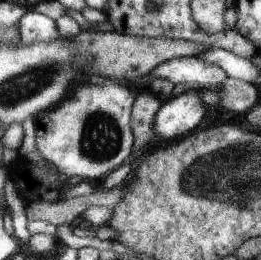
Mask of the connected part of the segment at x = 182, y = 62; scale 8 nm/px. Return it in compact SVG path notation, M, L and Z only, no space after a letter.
M195 56L171 58L155 65L149 71L148 79L161 78L176 83L195 83L199 89L220 84L228 75L223 68L205 63Z

